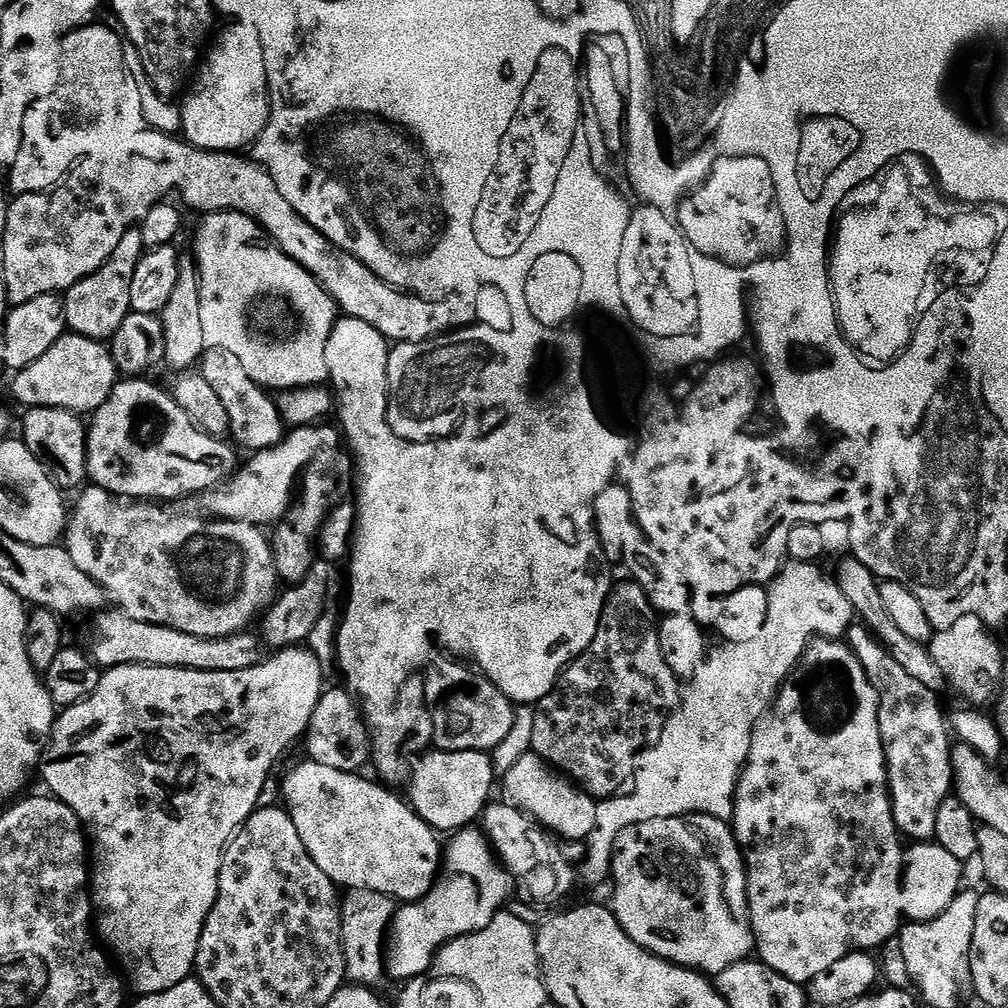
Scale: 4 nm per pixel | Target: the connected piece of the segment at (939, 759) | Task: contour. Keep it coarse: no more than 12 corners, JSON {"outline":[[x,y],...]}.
{"outline":[[870,629],[846,643],[880,693],[892,813],[912,842],[936,835],[954,788],[941,697]]}

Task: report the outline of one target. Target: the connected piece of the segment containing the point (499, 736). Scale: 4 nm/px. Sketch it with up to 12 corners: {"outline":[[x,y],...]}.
{"outline":[[433,659],[424,699],[441,752],[491,753],[517,709],[467,663]]}

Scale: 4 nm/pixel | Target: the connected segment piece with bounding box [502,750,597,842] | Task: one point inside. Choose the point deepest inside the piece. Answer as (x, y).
(533, 786)

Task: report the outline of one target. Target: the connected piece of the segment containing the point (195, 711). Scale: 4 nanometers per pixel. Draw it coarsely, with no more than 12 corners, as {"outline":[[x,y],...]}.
{"outline":[[123,664],[38,769],[137,997],[189,979],[232,837],[326,691]]}

